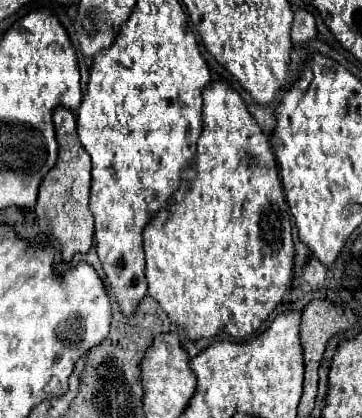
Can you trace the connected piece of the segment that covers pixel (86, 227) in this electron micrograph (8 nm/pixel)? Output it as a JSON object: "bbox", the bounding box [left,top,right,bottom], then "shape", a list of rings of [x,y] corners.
{"bbox":[36,106,94,260],"shape":[[[58,106],[54,110],[54,126],[58,140],[58,162],[44,176],[38,192],[36,218],[42,234],[52,234],[62,242],[62,260],[70,260],[76,252],[88,252],[94,238],[94,218],[88,208],[90,198],[90,156],[82,148],[76,134],[76,116],[72,110]]]}

